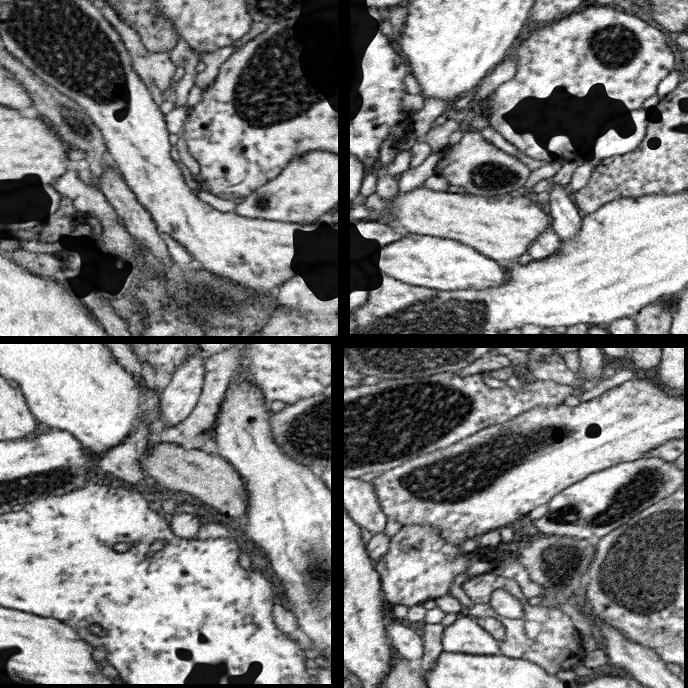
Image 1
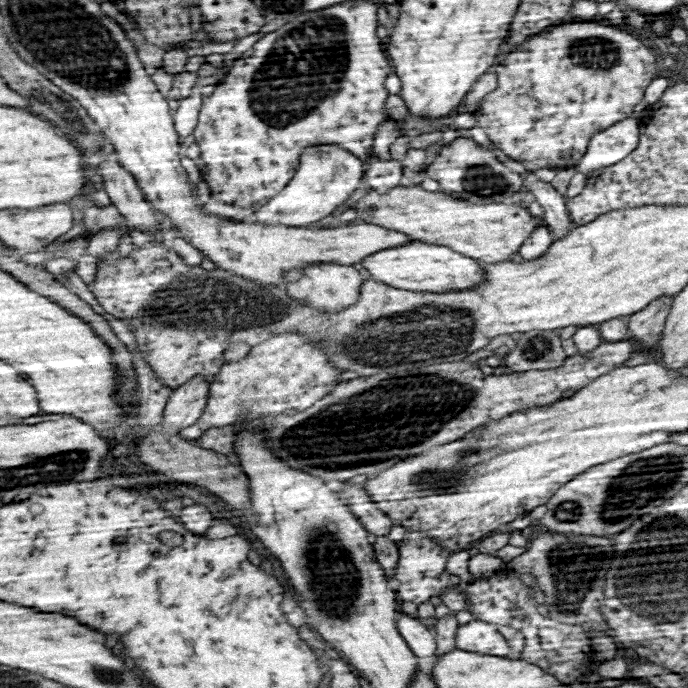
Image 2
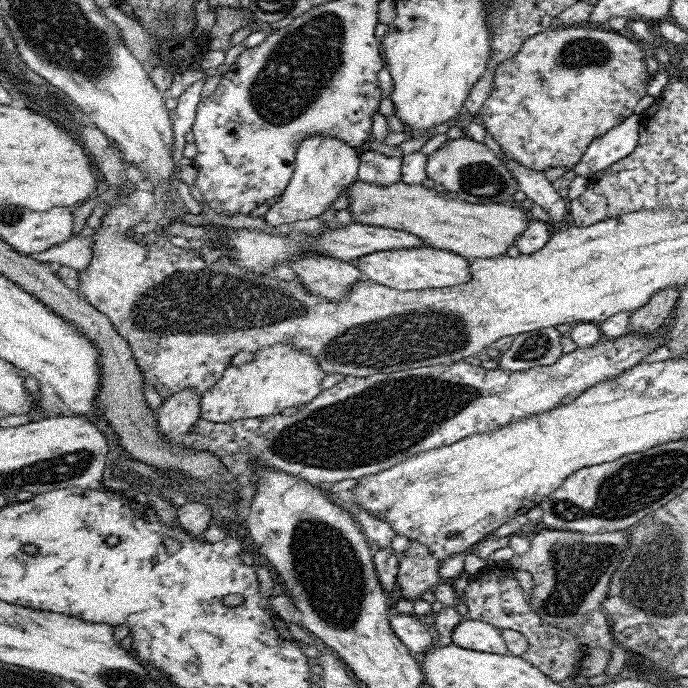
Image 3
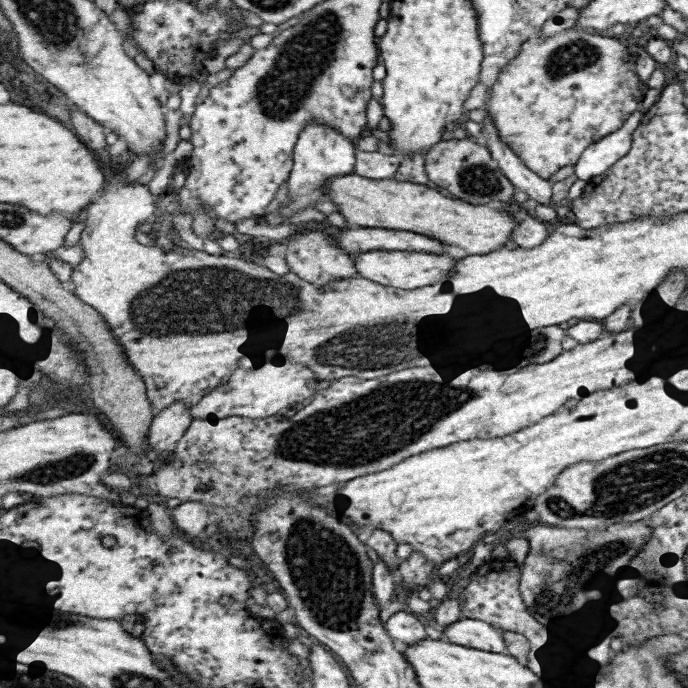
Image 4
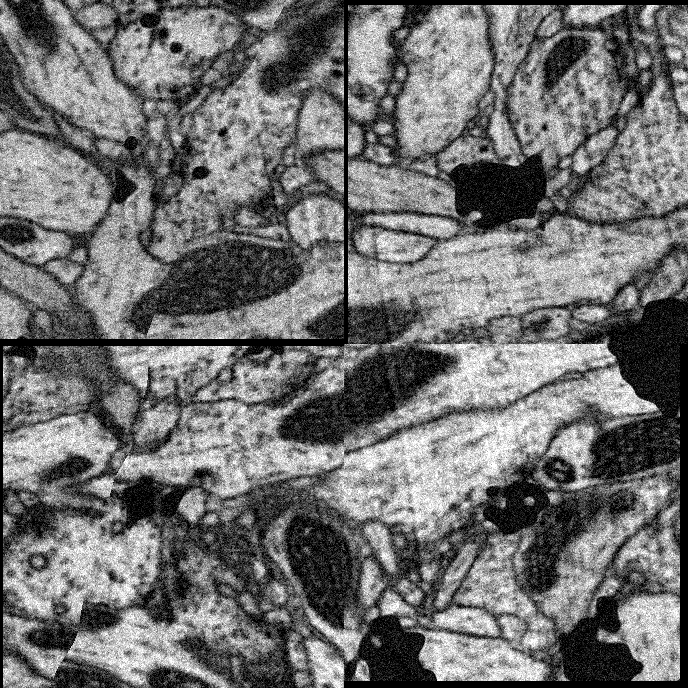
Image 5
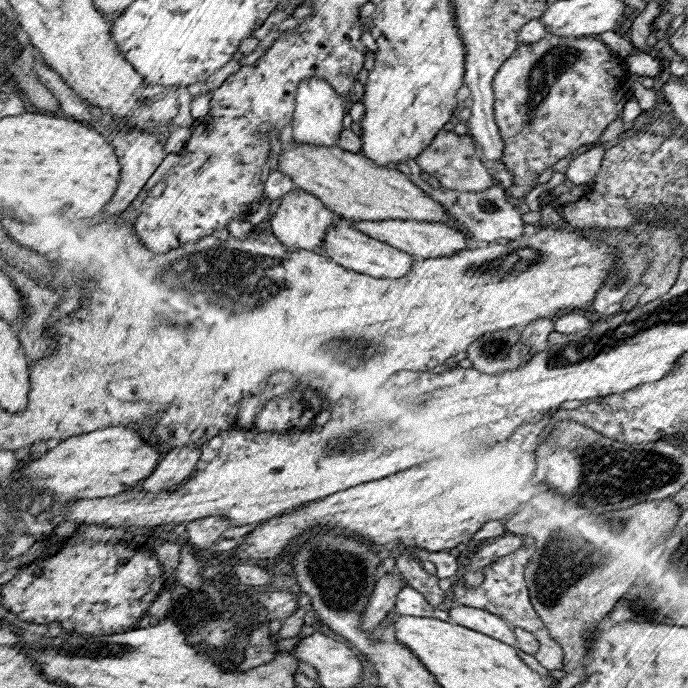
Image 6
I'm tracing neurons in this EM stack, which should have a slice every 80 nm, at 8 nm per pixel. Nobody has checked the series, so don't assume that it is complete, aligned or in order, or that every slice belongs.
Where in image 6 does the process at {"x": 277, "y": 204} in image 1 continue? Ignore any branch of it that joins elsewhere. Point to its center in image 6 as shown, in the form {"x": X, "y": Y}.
{"x": 319, "y": 119}

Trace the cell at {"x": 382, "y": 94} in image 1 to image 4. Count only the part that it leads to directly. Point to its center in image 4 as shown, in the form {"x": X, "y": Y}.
{"x": 245, "y": 135}

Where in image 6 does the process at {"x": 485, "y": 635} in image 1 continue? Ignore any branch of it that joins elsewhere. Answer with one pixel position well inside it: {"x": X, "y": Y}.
{"x": 488, "y": 623}

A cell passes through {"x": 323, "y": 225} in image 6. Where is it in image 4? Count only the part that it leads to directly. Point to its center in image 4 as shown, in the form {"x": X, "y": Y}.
{"x": 314, "y": 256}

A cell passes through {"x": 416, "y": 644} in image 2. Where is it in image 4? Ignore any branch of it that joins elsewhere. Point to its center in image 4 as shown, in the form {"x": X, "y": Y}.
{"x": 408, "y": 631}

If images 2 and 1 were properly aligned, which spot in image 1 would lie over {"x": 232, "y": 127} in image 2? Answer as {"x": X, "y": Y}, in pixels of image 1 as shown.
{"x": 217, "y": 128}

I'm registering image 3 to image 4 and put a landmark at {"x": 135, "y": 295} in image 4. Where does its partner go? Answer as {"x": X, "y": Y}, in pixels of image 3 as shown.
{"x": 135, "y": 295}

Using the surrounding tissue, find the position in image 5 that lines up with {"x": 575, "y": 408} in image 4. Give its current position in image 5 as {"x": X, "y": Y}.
{"x": 576, "y": 376}

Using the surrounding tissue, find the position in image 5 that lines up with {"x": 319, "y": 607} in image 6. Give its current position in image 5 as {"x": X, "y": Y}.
{"x": 306, "y": 605}

